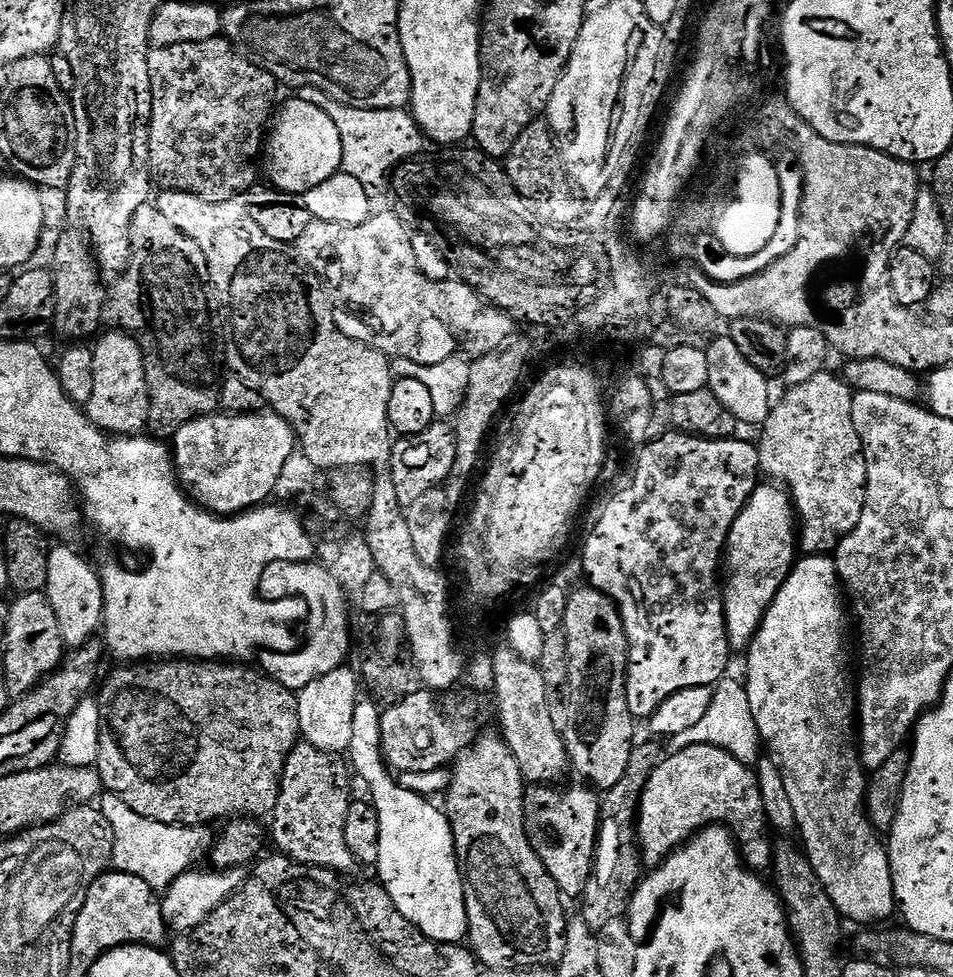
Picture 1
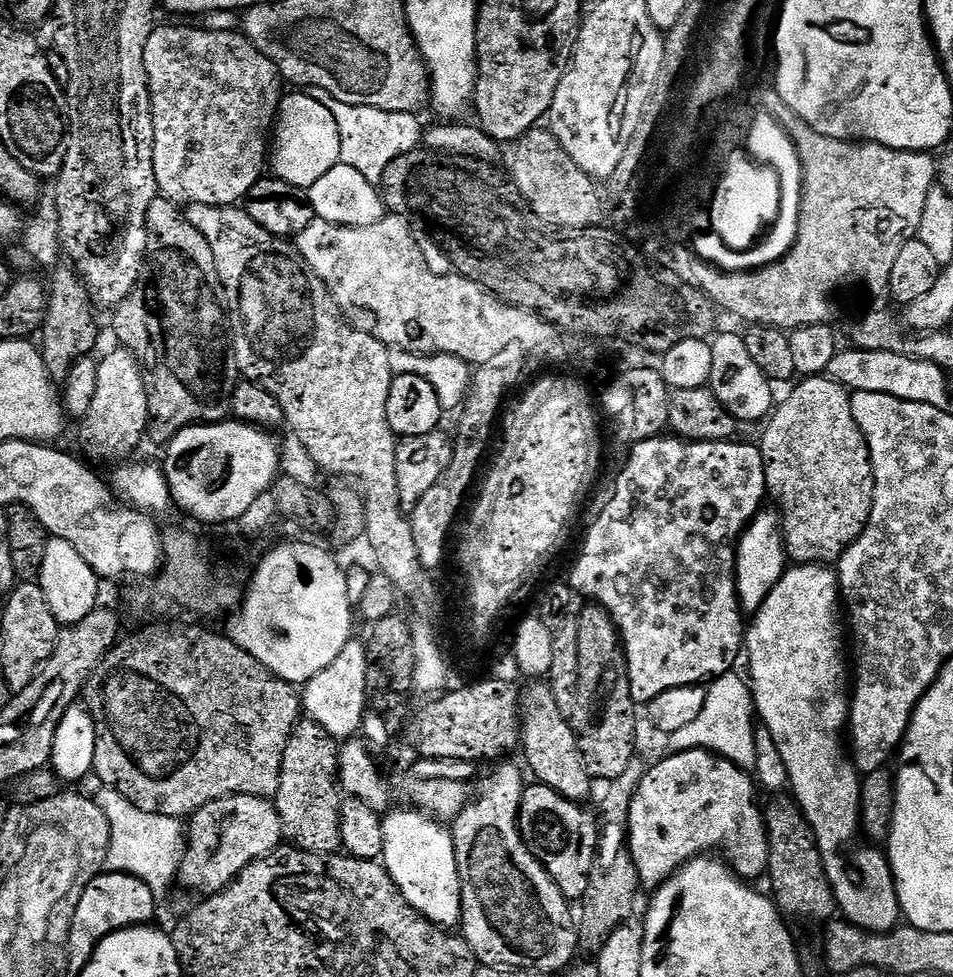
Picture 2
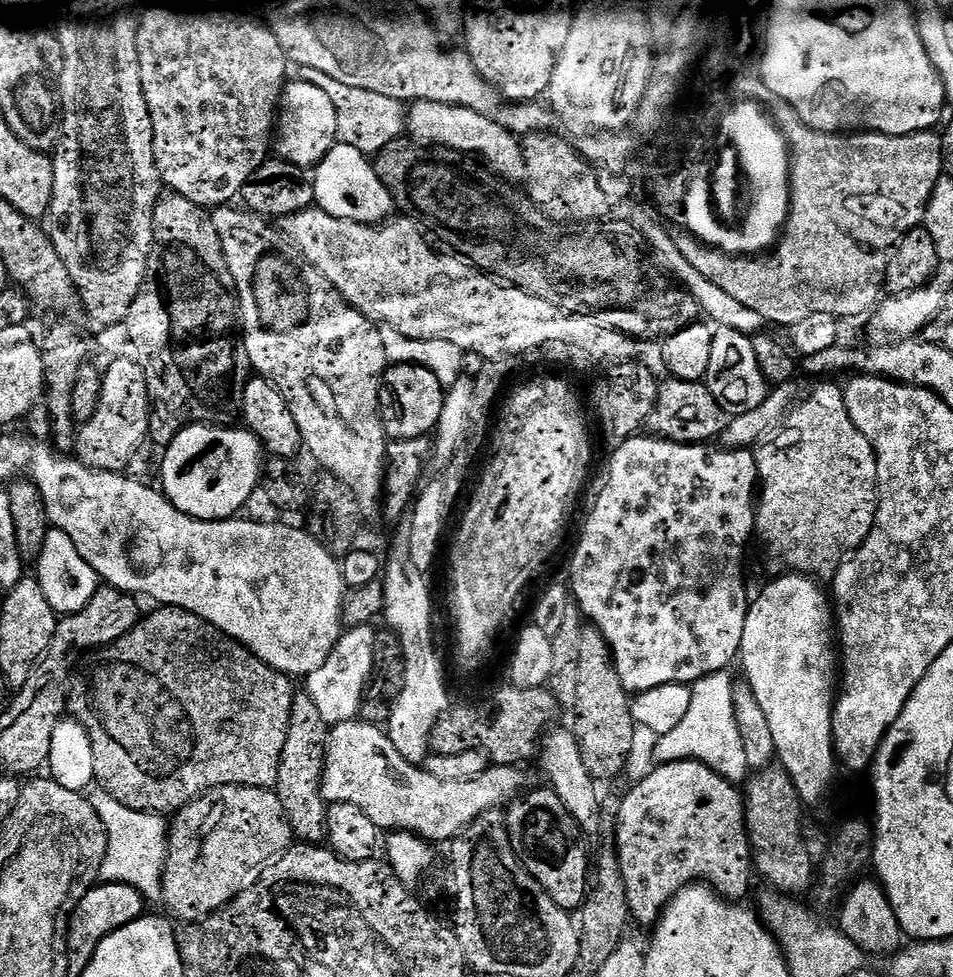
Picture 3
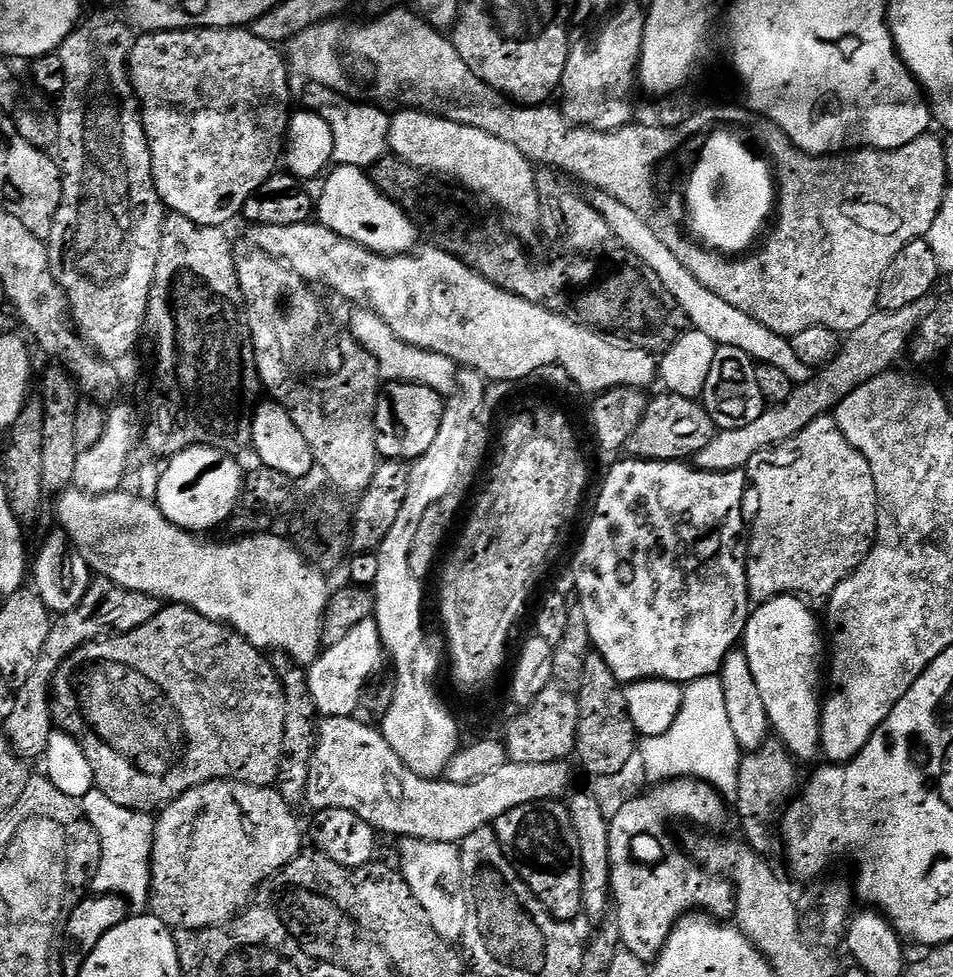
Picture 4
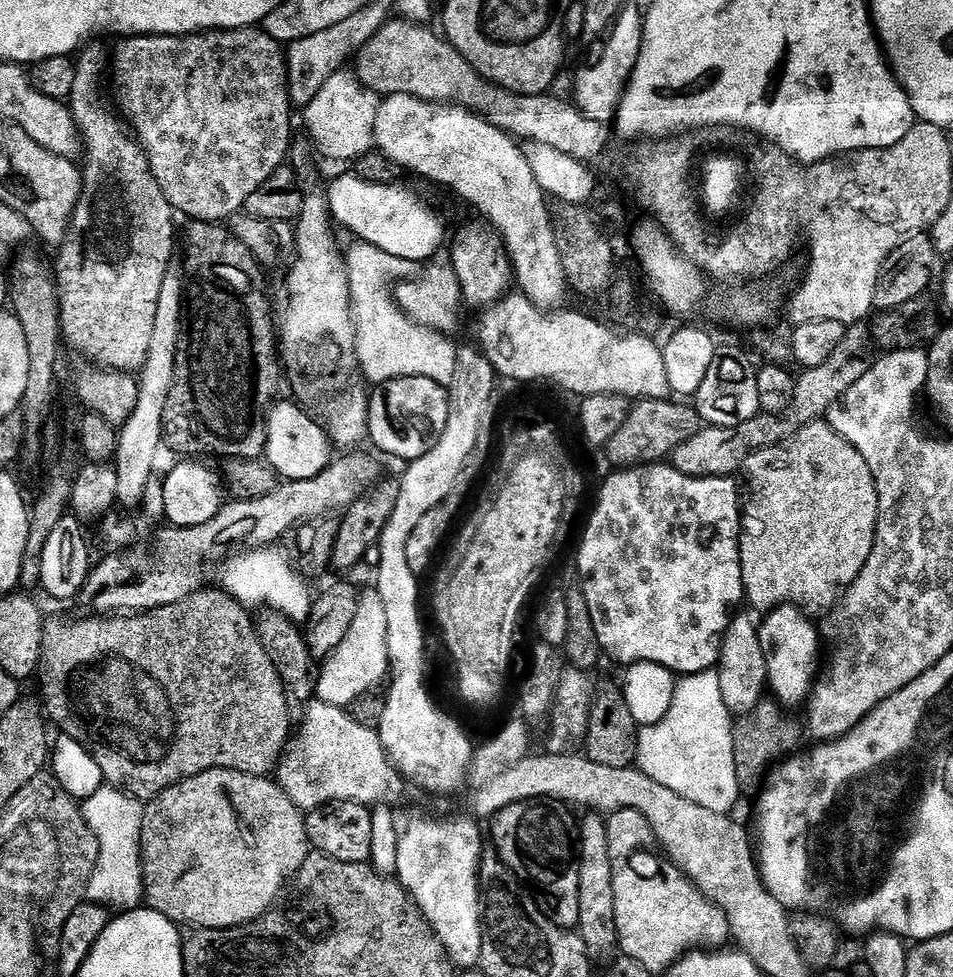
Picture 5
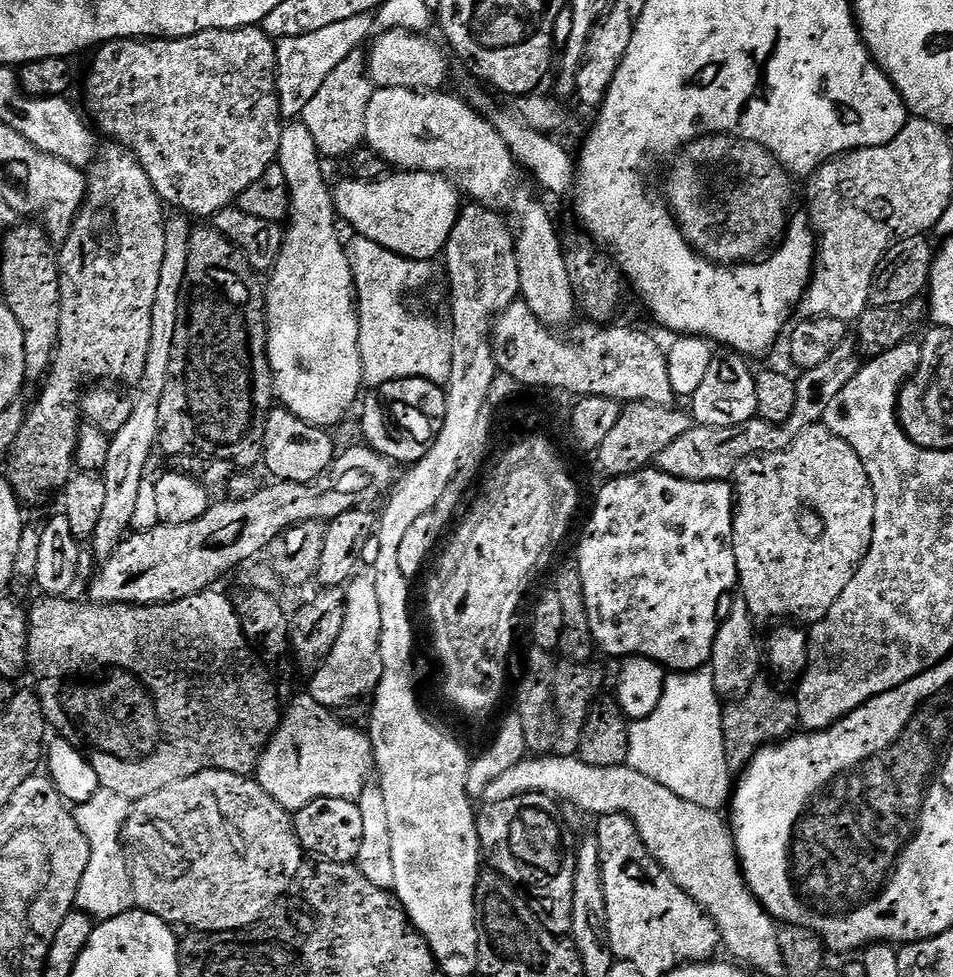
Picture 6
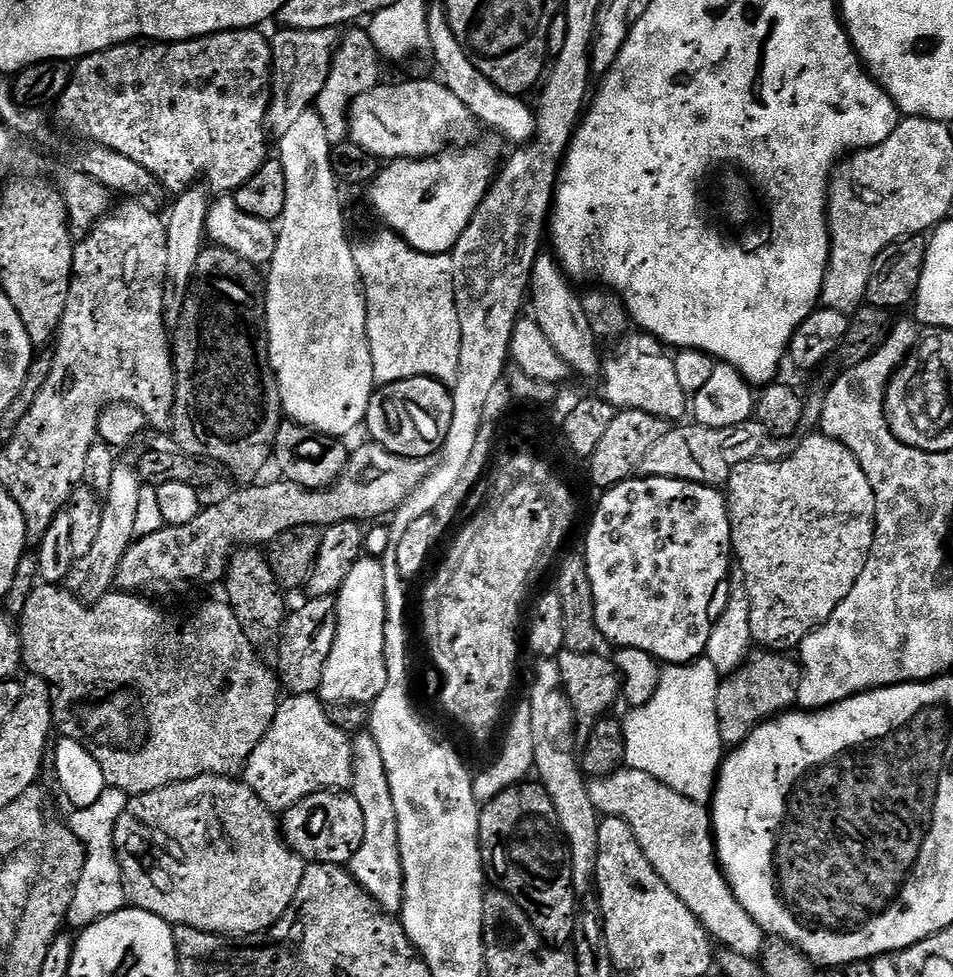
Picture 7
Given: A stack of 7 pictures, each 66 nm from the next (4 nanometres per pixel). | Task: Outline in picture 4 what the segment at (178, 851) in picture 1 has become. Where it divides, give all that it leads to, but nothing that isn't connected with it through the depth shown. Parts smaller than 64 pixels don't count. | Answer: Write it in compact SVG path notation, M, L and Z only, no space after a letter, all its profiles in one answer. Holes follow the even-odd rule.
M95 786L81 797L80 805L100 840L101 855L90 881L91 891L97 895L121 895L131 905L134 903L138 907L135 909L145 909L151 897L153 817L145 811L115 804Z

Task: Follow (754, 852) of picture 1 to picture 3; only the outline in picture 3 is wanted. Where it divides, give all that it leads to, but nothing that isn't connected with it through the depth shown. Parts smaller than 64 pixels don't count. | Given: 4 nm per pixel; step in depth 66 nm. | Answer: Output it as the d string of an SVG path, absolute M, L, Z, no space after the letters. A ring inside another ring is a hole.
M670 760L657 763L648 777L633 783L628 789L630 789L629 792L624 792L622 796L614 847L618 862L621 864L622 879L626 886L626 899L629 902L629 910L633 921L636 922L637 920L638 923L649 924L649 926L655 925L659 921L660 915L664 913L664 907L683 888L688 887L693 882L703 882L711 886L721 897L727 898L732 902L740 902L745 899L743 896L747 894L748 887L752 884L752 876L754 877L753 848L747 830L747 814L744 808L745 797L737 785L731 784L725 776L718 774L713 768L702 763L701 760Z

